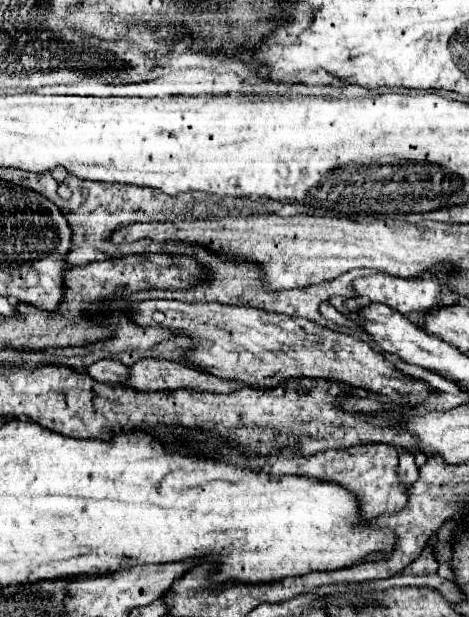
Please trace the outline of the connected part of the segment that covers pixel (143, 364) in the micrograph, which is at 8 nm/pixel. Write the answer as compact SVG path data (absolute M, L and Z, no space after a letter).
M139 360L129 368L127 382L123 386L131 386L135 390L175 390L189 388L199 392L217 392L231 394L237 388L237 382L221 380L207 372L199 372L181 362L169 360Z

